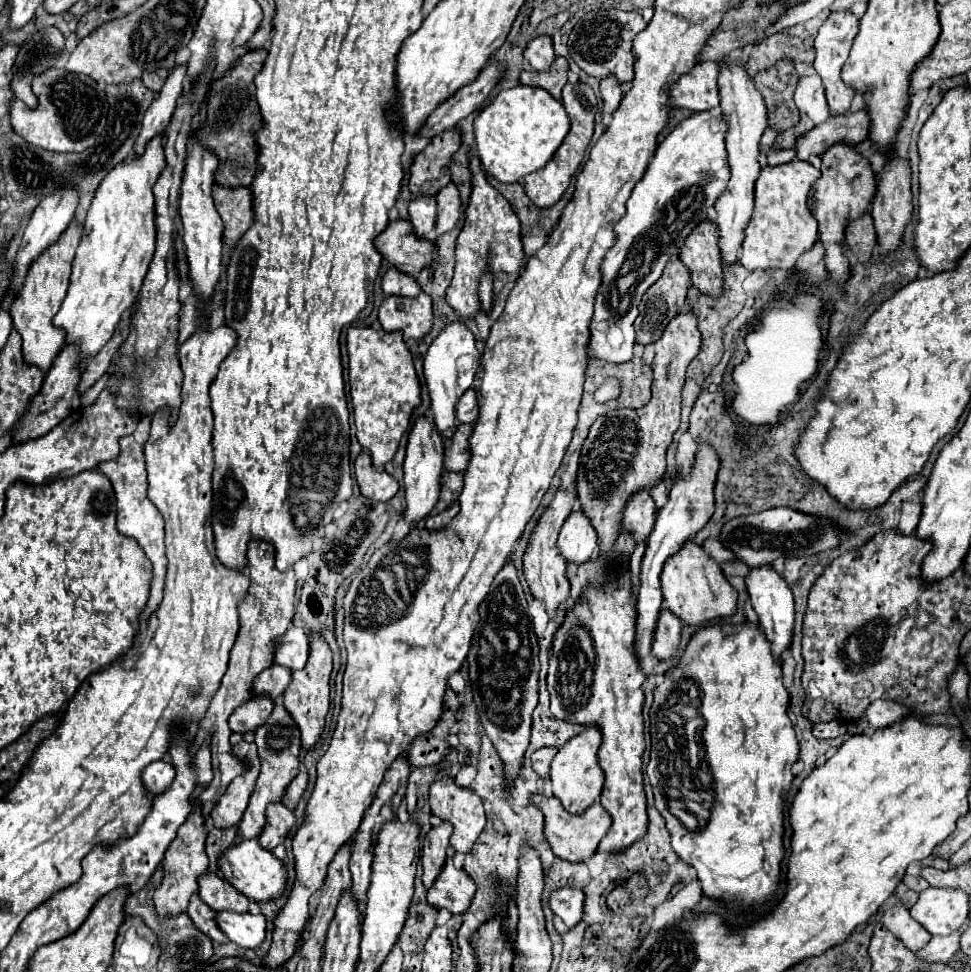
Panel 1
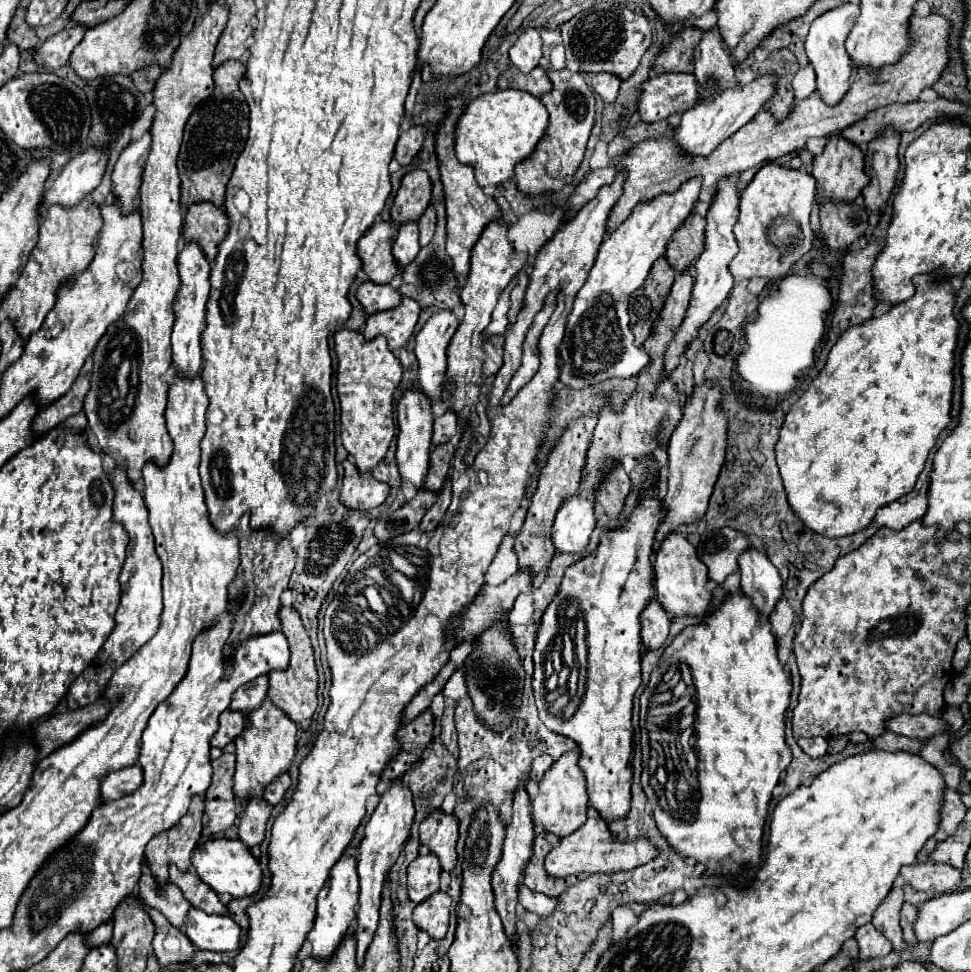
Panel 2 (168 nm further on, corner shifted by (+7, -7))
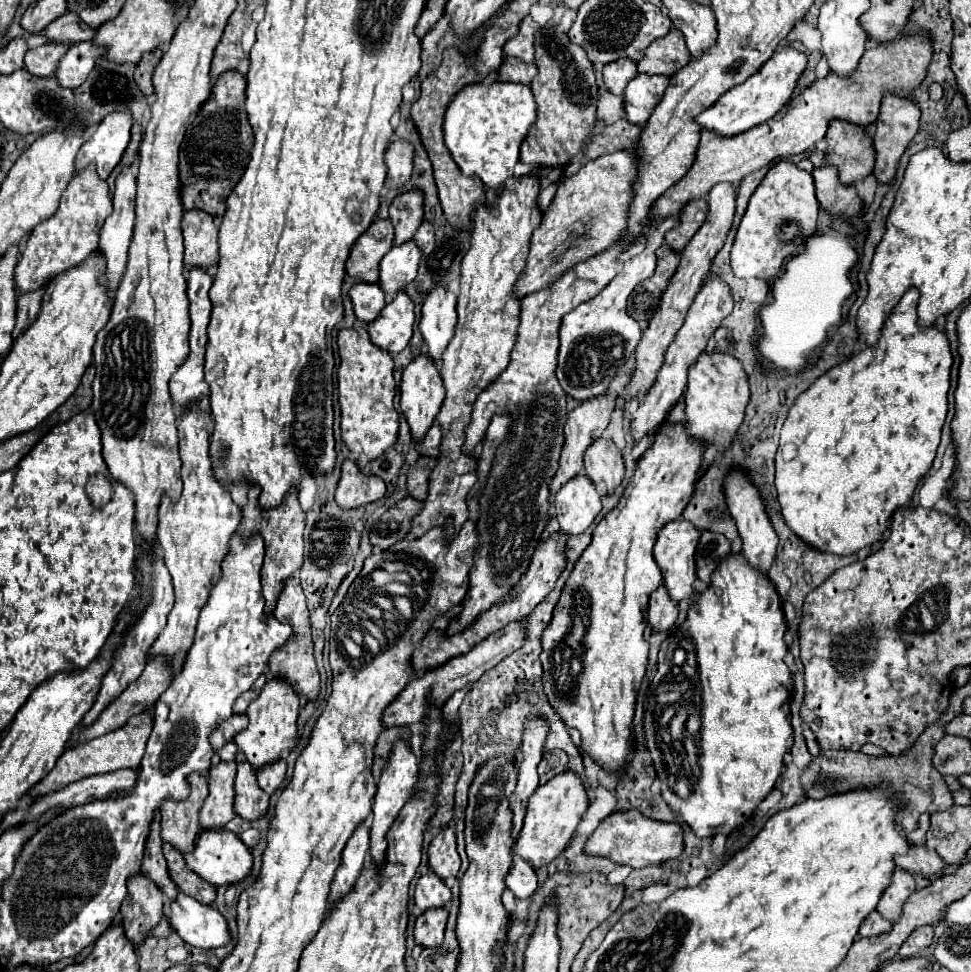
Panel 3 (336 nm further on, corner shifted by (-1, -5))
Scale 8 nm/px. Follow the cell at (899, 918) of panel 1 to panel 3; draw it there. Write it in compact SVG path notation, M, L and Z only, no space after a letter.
M902 869L894 871L892 883L890 887L884 891L880 903L878 903L878 913L882 913L882 917L890 919L890 921L898 921L898 917L902 915L902 905L906 903L906 899L910 897L910 893L916 889L914 885L914 877Z

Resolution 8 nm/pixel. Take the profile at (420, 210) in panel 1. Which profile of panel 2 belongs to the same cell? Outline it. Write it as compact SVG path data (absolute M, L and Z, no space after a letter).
M404 223L400 229L398 229L398 237L394 241L394 247L392 247L392 255L398 263L400 269L404 269L408 263L414 261L414 257L418 255L420 251L420 245L418 245L418 223Z

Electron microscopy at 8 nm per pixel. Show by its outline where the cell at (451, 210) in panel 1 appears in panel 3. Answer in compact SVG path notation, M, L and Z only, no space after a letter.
M424 221L414 235L414 241L422 249L422 253L428 255L434 249L434 225L430 221Z

